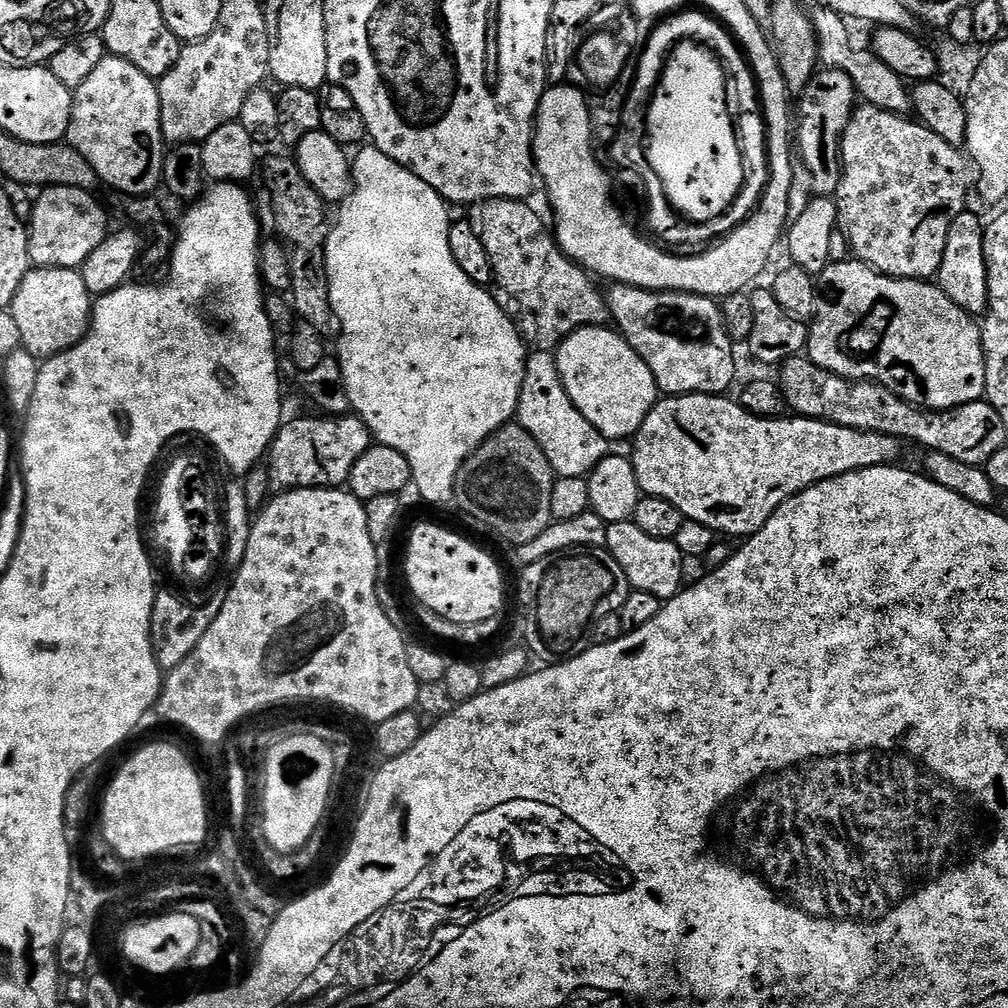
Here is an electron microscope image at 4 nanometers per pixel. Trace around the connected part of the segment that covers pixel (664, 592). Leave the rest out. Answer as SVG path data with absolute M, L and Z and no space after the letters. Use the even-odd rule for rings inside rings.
M623 520L608 525L606 547L614 562L622 566L622 574L626 574L629 589L646 590L646 594L654 594L662 602L667 602L685 587L682 578L682 562L685 556L678 550L675 540L650 538L650 534L646 534L646 530L638 530L632 520Z

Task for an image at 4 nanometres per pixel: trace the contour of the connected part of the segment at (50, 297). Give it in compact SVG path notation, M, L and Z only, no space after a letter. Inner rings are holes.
M33 267L22 278L22 286L18 286L10 305L22 348L37 358L70 350L88 332L93 303L94 297L86 290L86 282L82 282L77 269Z

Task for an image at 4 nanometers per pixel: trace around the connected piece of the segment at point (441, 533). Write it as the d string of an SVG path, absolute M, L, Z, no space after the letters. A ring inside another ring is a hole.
M420 524L408 536L404 576L420 608L434 610L459 624L477 624L500 616L504 604L504 576L496 560L472 540L440 524Z

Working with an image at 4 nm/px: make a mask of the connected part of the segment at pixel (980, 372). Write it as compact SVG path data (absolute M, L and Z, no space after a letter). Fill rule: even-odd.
M855 258L829 262L818 274L818 299L816 314L810 324L808 333L807 359L813 360L820 368L830 370L839 376L847 376L849 380L866 380L888 388L900 400L911 404L921 410L947 410L969 404L975 400L985 399L984 387L986 386L986 362L984 361L984 337L982 328L973 317L963 312L935 283L927 280L896 280L893 276L883 276L866 264L860 263Z

